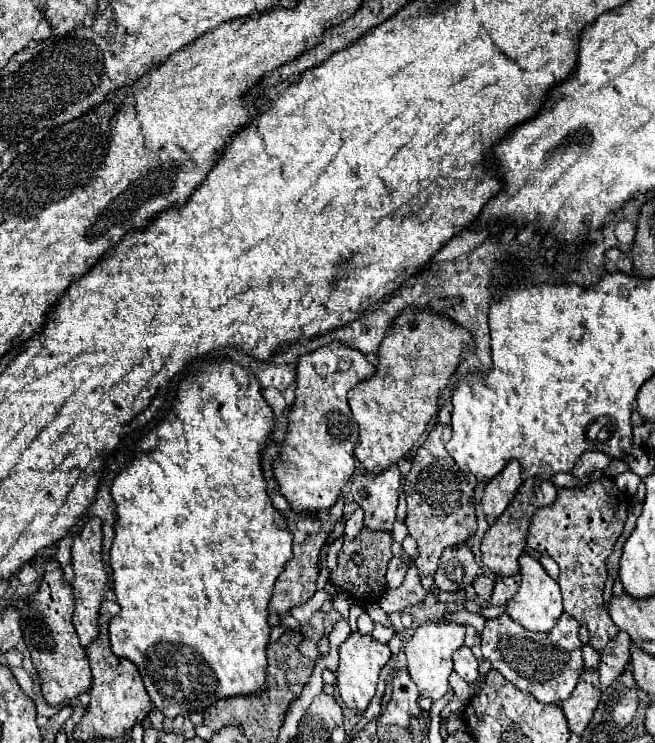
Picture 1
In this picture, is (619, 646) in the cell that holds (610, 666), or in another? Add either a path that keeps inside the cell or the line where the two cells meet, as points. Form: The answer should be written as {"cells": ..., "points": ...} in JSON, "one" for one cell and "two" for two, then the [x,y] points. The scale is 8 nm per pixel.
{"cells":"one","points":[[619,662]]}

